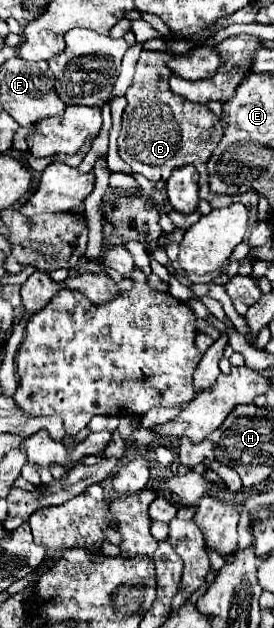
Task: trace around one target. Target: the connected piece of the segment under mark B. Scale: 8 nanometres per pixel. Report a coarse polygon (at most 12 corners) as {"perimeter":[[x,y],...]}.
{"perimeter":[[144,50],[126,92],[118,154],[158,188],[200,172],[220,118],[168,88],[172,52]]}

